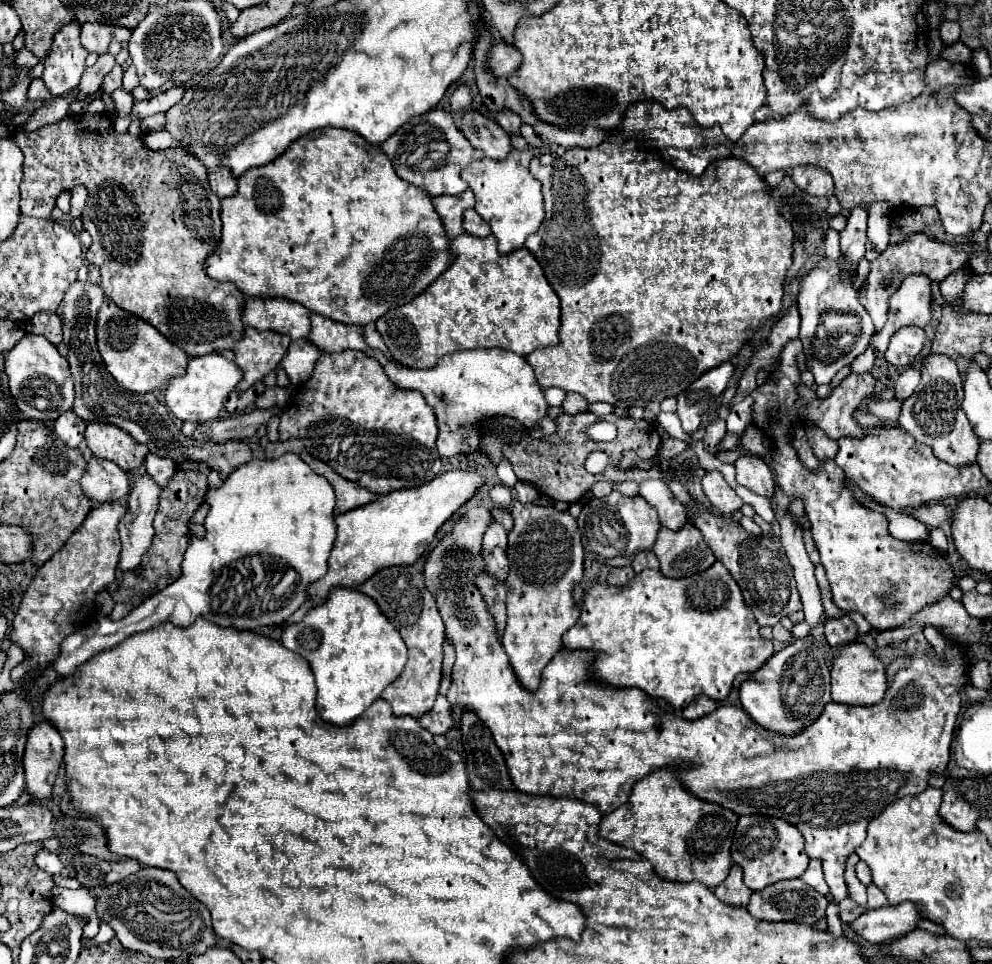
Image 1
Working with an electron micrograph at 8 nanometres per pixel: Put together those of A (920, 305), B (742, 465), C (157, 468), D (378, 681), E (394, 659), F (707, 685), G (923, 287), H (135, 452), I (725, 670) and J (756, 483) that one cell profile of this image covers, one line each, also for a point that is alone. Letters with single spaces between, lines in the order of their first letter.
A G
B J
C
D E
F I
H

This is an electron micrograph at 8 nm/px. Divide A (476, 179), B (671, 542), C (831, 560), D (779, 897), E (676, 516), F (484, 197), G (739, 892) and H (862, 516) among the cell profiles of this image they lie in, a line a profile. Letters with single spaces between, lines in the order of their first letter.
A F
B
C H
D
E
G

